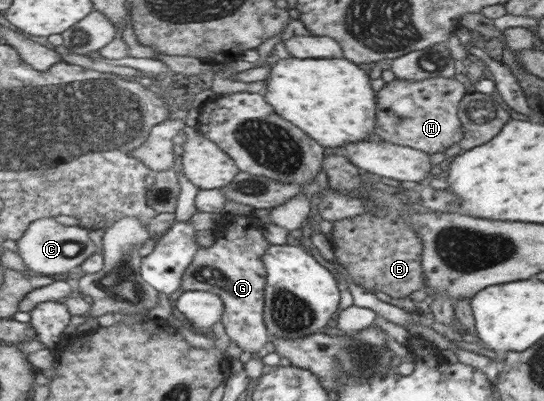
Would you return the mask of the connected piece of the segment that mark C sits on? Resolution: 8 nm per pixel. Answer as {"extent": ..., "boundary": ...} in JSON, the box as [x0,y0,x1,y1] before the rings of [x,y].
{"extent":[17,217,98,275],"boundary":[[[54,217],[36,220],[17,242],[17,253],[28,268],[40,275],[68,274],[72,268],[81,264],[92,254],[98,252],[90,239],[90,232],[81,224],[66,226],[56,222]]]}

